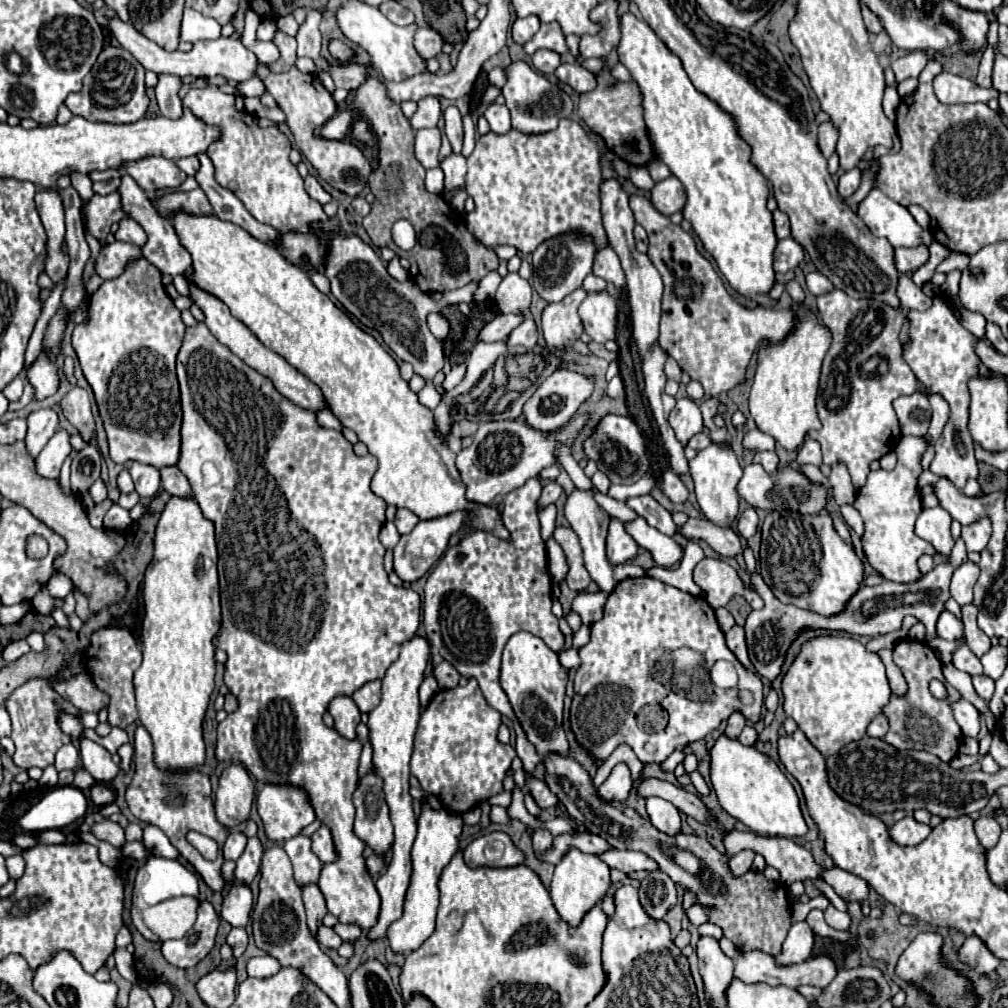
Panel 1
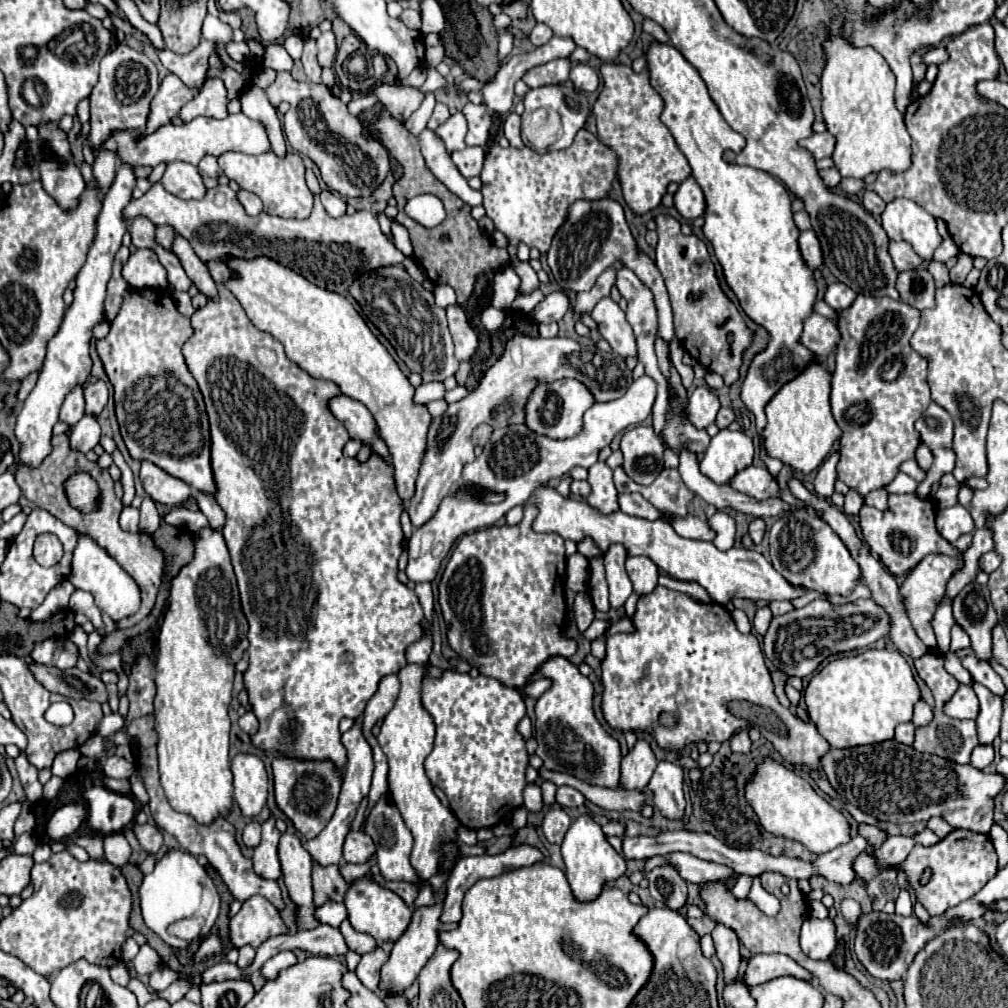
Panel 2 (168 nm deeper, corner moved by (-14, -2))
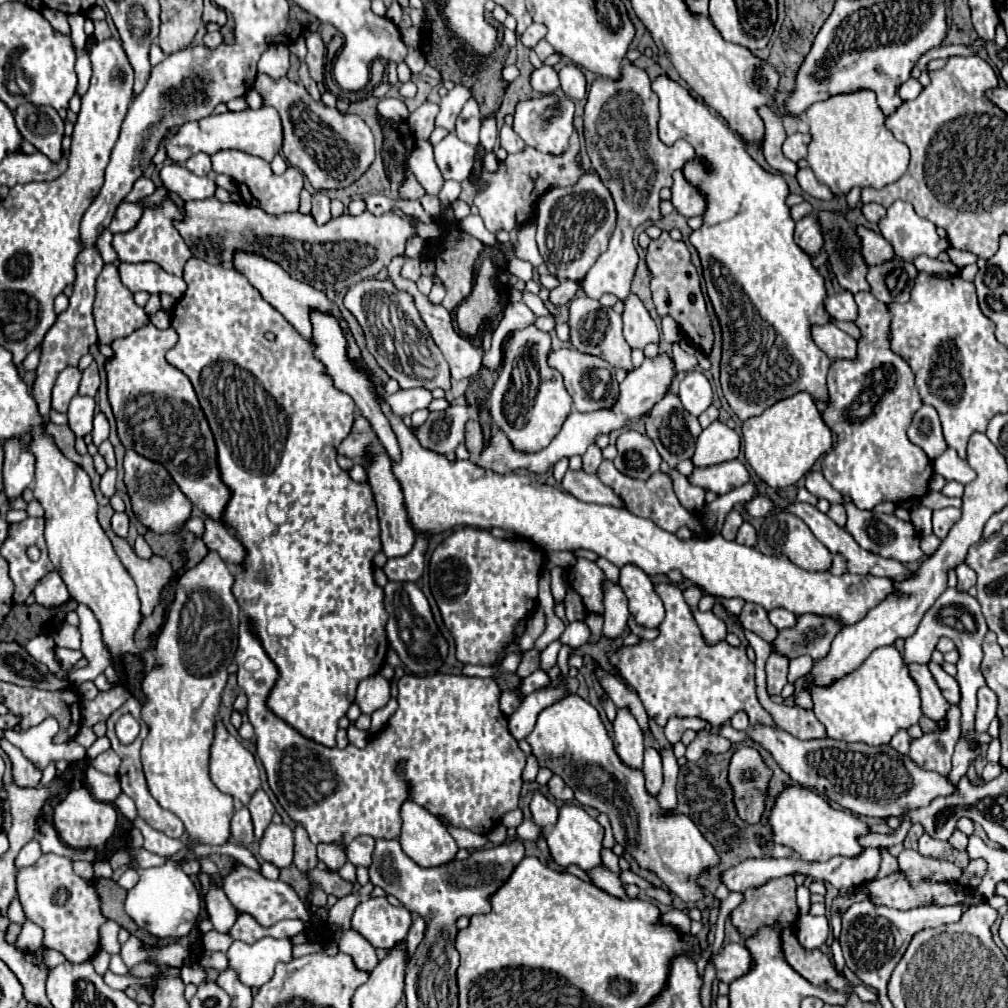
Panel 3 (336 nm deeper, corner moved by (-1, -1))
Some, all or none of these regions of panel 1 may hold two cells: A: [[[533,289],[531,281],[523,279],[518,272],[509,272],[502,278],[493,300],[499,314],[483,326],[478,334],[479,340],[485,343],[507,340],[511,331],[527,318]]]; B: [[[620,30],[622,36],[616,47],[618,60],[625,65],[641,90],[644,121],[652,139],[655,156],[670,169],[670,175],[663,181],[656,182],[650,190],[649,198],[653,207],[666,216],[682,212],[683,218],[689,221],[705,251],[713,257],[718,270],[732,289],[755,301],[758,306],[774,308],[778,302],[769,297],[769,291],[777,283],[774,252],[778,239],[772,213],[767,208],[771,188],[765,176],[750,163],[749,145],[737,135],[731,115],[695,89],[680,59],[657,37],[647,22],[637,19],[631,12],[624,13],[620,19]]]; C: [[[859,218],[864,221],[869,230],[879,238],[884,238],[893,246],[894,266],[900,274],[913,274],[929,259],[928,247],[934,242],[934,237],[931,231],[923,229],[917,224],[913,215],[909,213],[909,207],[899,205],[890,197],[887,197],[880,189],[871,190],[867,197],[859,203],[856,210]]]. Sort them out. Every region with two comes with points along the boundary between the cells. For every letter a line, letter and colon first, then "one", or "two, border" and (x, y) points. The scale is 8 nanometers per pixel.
A: two, border (499, 313), (524, 311), (527, 314)
B: two, border (670, 174), (682, 184), (685, 192), (686, 198), (682, 211)
C: two, border (894, 247), (920, 245), (927, 247)

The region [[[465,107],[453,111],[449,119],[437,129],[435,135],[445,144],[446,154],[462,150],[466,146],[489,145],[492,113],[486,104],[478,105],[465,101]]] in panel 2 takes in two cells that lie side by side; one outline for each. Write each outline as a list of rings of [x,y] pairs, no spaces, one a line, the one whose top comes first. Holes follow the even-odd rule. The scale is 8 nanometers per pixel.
[[[465,101],[465,107],[461,106],[466,117],[468,130],[465,136],[466,146],[487,147],[489,145],[492,113],[486,104],[478,105]]]
[[[457,108],[457,113],[453,111],[449,119],[437,129],[435,135],[445,144],[446,154],[452,155],[454,151],[462,150],[466,147],[465,136],[468,130],[466,117],[461,108]]]

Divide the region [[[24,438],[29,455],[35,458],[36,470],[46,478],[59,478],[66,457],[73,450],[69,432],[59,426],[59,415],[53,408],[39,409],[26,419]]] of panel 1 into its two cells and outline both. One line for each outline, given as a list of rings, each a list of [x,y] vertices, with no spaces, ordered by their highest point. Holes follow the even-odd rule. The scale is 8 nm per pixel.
[[[43,408],[30,413],[26,421],[27,432],[24,443],[26,443],[29,455],[37,458],[49,439],[60,429],[59,415],[53,408]]]
[[[60,428],[35,458],[37,473],[49,479],[59,478],[63,461],[72,450],[69,432]]]

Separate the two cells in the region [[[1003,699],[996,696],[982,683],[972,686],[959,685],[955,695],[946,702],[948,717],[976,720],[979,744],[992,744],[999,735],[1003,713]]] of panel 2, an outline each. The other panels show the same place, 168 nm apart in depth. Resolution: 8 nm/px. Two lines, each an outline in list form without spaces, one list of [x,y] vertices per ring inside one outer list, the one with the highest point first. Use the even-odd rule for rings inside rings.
[[[974,682],[972,685],[980,703],[980,713],[976,718],[979,744],[992,744],[999,735],[999,726],[1003,713],[1003,699],[996,696],[982,683]]]
[[[960,684],[955,695],[946,702],[945,712],[948,717],[976,720],[980,713],[980,703],[972,686]]]

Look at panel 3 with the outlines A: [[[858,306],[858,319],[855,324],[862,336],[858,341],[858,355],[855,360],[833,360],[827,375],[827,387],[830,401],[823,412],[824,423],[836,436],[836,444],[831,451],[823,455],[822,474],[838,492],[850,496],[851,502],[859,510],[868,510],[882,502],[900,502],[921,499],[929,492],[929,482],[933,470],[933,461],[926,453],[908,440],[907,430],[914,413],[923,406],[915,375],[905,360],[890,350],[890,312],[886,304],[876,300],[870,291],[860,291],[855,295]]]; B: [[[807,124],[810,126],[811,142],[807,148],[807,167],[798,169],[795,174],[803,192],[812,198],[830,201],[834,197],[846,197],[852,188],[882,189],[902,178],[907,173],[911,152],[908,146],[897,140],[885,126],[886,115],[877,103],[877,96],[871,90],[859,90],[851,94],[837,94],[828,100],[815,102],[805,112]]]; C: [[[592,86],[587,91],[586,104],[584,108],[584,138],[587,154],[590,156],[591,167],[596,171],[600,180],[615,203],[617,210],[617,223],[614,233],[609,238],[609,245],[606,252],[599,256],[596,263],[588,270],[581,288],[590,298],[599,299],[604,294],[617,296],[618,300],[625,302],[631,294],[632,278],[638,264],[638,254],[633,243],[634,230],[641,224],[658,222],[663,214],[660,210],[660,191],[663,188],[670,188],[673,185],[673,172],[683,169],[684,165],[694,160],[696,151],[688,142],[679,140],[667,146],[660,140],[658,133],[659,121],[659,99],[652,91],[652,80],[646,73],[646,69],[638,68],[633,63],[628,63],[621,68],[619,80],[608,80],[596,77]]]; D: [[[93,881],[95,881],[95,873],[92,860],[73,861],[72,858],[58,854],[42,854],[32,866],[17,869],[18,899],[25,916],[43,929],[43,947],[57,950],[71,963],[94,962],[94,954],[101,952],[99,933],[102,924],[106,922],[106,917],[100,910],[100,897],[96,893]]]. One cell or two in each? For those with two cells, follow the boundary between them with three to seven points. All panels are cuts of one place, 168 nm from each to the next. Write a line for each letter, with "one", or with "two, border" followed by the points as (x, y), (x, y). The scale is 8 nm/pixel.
A: one
B: two, border (808, 165), (815, 177), (835, 196)
C: one
D: two, border (73, 861), (73, 871), (92, 883)

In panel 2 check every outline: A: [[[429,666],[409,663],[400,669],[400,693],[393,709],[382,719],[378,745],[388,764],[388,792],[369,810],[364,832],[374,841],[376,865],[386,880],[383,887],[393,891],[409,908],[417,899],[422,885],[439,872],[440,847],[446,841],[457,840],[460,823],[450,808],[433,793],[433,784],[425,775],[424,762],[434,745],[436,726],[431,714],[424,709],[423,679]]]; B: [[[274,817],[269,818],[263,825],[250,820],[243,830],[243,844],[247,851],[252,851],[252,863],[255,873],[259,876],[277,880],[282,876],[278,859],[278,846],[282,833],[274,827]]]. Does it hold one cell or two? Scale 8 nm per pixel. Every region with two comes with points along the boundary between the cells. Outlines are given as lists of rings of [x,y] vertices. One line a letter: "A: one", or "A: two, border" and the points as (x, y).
A: two, border (389, 791), (400, 817), (412, 835), (409, 863), (417, 881), (386, 880)
B: two, border (262, 826), (260, 840), (251, 850)

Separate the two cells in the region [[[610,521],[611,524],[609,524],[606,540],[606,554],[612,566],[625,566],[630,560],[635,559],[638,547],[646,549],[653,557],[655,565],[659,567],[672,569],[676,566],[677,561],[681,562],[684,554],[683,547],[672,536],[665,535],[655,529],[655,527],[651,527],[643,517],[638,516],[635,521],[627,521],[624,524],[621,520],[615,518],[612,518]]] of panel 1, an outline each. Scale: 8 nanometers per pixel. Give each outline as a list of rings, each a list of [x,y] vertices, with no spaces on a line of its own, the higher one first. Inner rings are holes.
[[[638,516],[635,521],[627,521],[623,526],[633,542],[649,552],[655,565],[672,569],[677,561],[681,562],[683,547],[672,536],[651,527],[643,517]]]
[[[612,518],[610,521],[606,540],[607,558],[612,566],[625,566],[637,557],[638,546],[626,534],[621,520]]]

